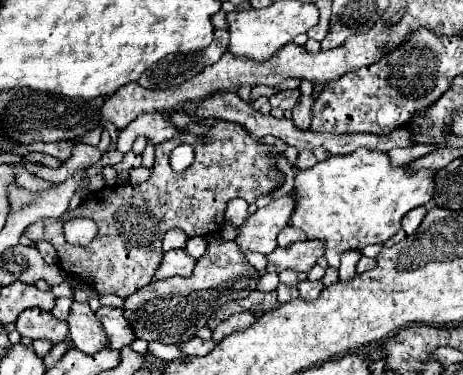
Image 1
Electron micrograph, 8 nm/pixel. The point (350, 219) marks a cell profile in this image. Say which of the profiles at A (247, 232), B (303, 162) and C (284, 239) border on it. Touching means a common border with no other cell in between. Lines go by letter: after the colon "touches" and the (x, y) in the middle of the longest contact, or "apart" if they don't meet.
A: touches (295, 207)
B: touches (308, 167)
C: touches (300, 230)

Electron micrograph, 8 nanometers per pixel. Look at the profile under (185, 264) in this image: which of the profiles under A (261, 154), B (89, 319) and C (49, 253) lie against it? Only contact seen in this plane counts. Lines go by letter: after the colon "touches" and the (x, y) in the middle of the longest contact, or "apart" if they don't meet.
A: touches (158, 267)
B: apart
C: apart

